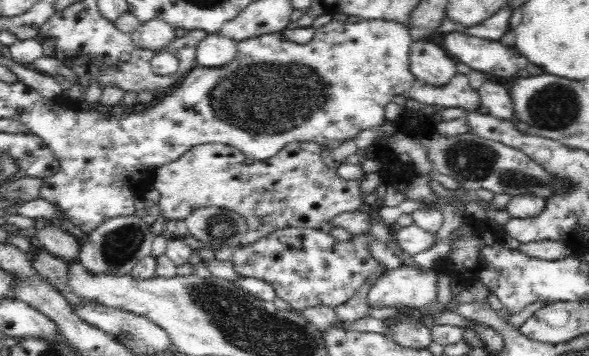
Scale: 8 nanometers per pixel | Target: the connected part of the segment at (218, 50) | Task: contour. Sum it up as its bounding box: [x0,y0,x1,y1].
[195,33,237,68]

